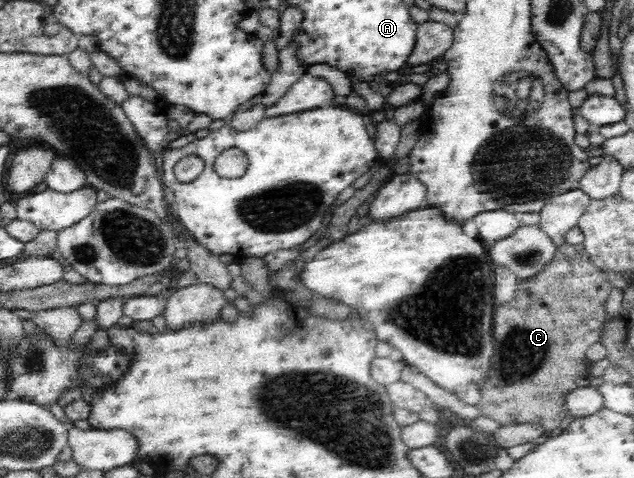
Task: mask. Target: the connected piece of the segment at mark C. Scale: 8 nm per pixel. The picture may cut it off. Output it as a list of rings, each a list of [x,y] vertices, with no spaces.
[[[562,243],[554,259],[540,273],[519,280],[512,301],[495,308],[492,324],[494,355],[486,371],[486,379],[480,385],[480,401],[477,405],[482,415],[500,425],[524,422],[539,423],[544,431],[558,426],[564,417],[564,399],[573,389],[591,385],[588,378],[590,363],[586,361],[586,350],[598,342],[600,327],[606,322],[605,305],[613,289],[607,274],[600,271],[587,254],[585,245]]]

